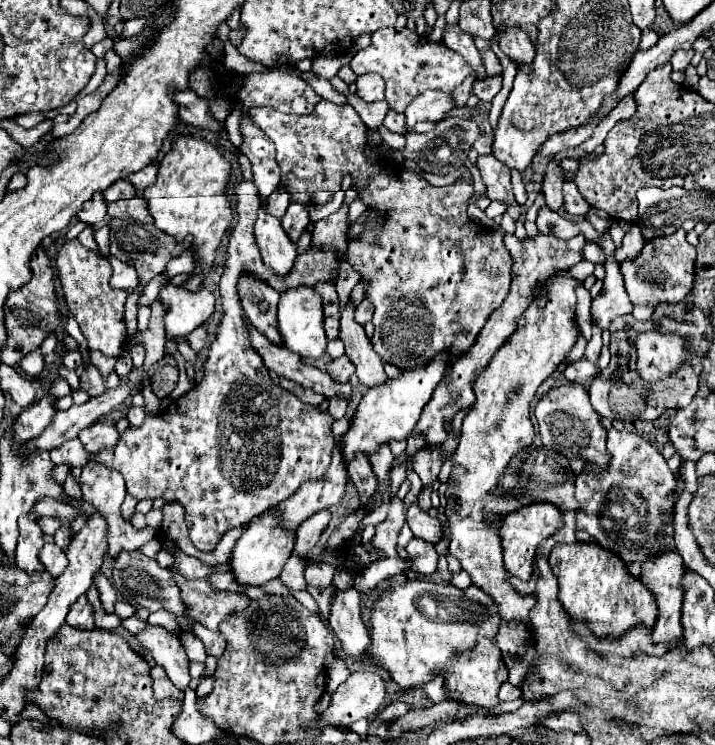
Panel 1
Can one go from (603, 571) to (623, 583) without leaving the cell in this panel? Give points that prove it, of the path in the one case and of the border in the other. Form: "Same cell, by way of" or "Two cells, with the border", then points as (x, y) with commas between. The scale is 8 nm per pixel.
Same cell, by way of (613, 581)

